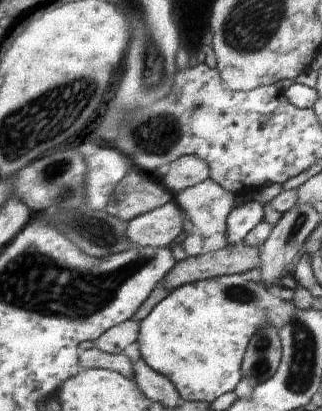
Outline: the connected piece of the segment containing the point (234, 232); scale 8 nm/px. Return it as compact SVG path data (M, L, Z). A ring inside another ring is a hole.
M252 200L235 205L227 215L227 223L225 223L227 245L243 243L249 231L263 219L264 209L261 203Z

